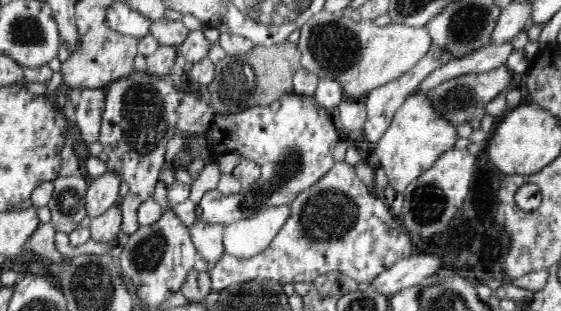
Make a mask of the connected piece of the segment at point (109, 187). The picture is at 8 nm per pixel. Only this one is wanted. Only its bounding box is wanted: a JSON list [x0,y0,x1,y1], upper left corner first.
[85,170,120,219]

